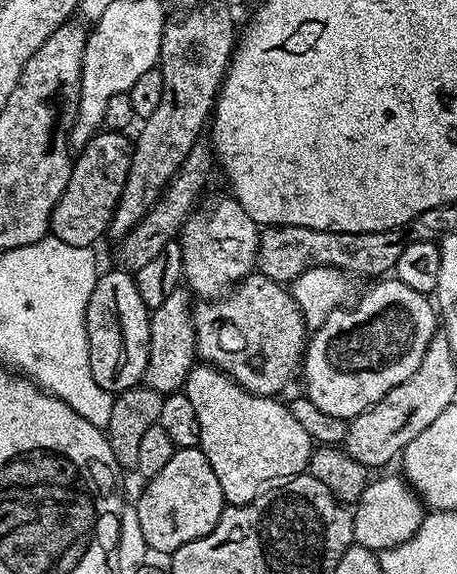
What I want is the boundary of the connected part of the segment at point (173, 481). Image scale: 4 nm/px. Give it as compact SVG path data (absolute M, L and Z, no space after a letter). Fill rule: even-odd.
M180 447L169 457L165 469L157 473L157 477L146 480L143 492L139 500L134 504L137 509L137 517L141 520L141 533L145 533L145 541L152 552L164 551L170 553L181 545L189 545L189 541L197 541L197 537L205 537L217 525L223 508L223 494L221 484L217 482L217 473L213 473L213 465L209 465L209 457L199 447Z

